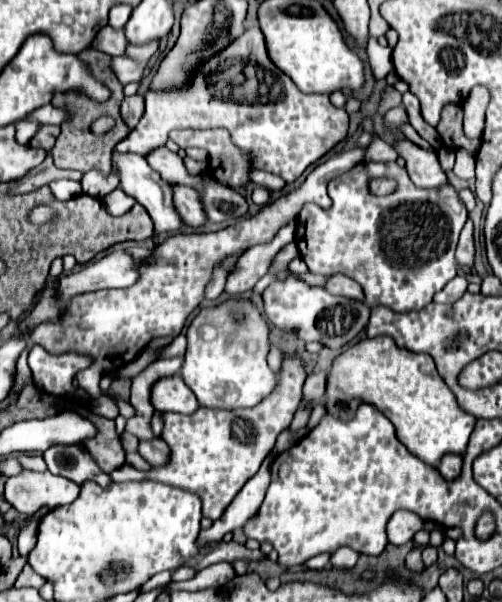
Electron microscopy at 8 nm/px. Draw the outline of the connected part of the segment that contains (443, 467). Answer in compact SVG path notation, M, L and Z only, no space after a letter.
M446 454L446 456L442 456L442 462L438 464L438 472L446 480L456 478L460 474L460 468L462 468L462 456L460 454Z

